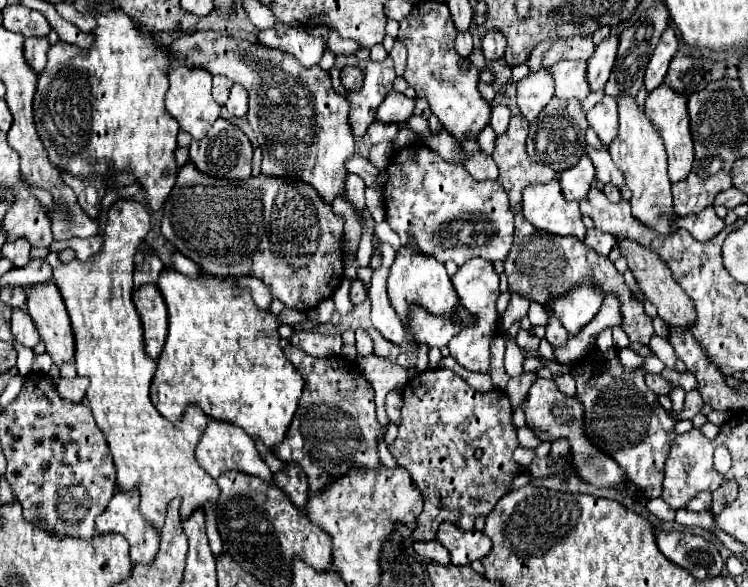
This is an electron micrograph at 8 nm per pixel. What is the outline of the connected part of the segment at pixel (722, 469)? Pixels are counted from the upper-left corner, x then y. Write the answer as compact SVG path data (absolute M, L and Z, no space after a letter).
M724 445L715 449L714 467L721 474L726 474L731 467L731 455Z

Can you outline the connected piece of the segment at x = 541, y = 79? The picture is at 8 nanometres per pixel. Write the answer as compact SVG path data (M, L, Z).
M540 69L538 73L526 75L522 81L518 81L518 109L528 123L534 123L540 111L548 105L548 101L554 97L554 83L546 69Z

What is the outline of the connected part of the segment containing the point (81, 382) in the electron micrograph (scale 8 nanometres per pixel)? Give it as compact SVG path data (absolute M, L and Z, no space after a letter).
M84 377L58 379L58 385L56 385L58 395L60 395L62 399L70 399L70 401L74 401L74 403L84 401L86 389L88 389L88 379L84 379Z

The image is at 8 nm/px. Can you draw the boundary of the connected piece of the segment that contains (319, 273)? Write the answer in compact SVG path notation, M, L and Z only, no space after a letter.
M186 163L180 171L178 171L178 179L176 185L164 205L164 213L162 213L162 235L188 259L192 259L194 263L198 263L202 267L204 273L212 273L212 275L252 275L258 277L260 281L264 281L264 285L270 289L274 299L280 299L288 309L298 309L298 311L310 311L314 309L320 301L330 299L342 279L342 271L344 271L344 255L342 255L342 235L344 235L344 219L334 215L332 209L320 199L320 195L306 183L300 181L292 181L292 179L280 179L280 177L266 177L266 175L258 175L258 177L250 177L246 181L222 181L222 179L212 179L212 177L204 177L200 171L196 171L196 167L192 163Z

